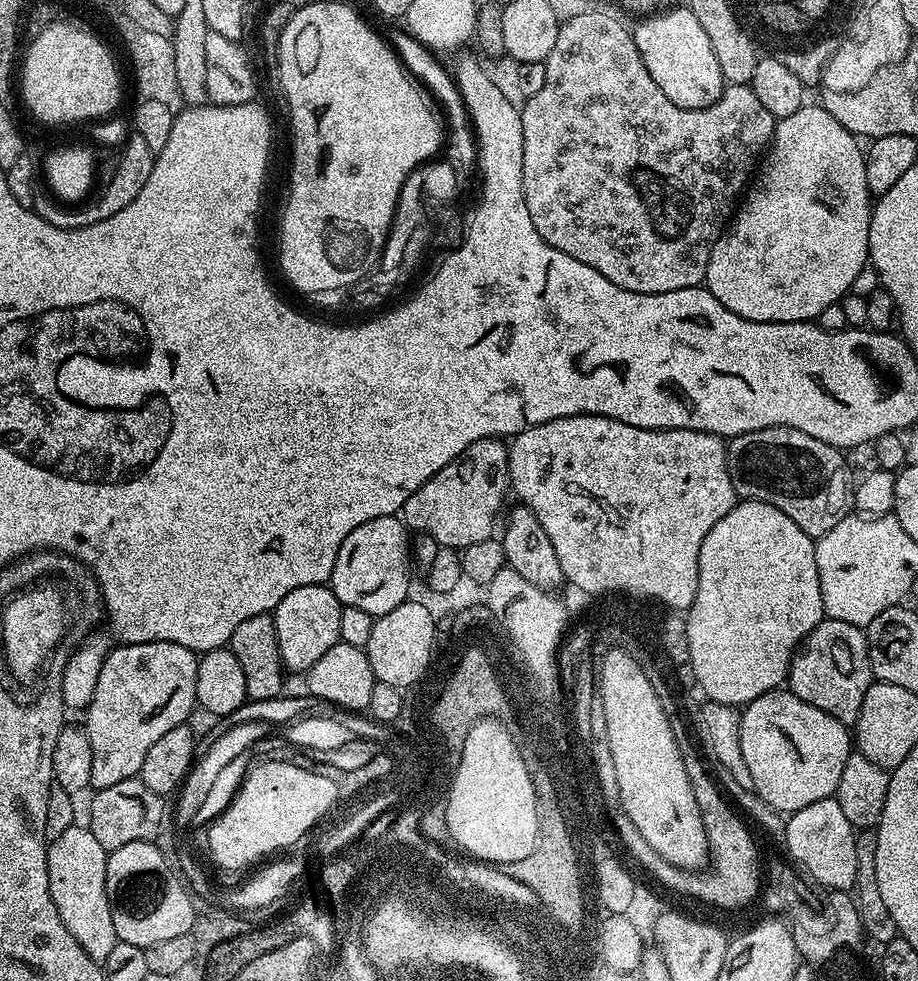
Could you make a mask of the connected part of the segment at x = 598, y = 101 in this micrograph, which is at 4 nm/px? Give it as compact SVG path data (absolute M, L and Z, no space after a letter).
M580 12L569 20L565 19L560 26L558 42L554 42L554 50L550 50L544 69L546 86L542 86L538 94L527 97L520 108L524 138L522 184L526 208L530 210L530 218L533 219L538 234L542 234L547 244L554 246L556 250L562 250L562 254L570 254L570 258L578 258L578 262L594 266L594 270L598 270L602 278L610 278L610 282L614 282L614 286L622 286L622 290L638 294L666 294L670 290L701 287L705 283L704 275L712 248L729 223L753 175L758 157L771 141L772 131L776 129L776 117L768 113L762 102L758 102L754 90L747 84L728 84L716 103L708 108L683 108L670 102L670 98L666 98L666 94L658 90L658 82L650 78L631 31L627 27L624 29L623 22L615 20L608 12Z

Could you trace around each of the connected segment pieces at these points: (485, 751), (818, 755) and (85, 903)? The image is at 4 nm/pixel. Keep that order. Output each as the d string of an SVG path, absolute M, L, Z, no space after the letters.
M480 724L476 732L472 732L472 740L468 740L468 749L464 751L464 762L456 779L456 792L446 792L451 797L448 820L451 821L452 833L455 833L458 846L473 861L481 861L487 865L518 865L518 857L527 851L532 843L534 816L534 792L532 788L533 773L529 761L516 757L516 748L512 748L512 740L504 736L504 728L496 728L496 724Z
M791 690L766 692L743 705L740 717L740 745L746 770L750 772L751 787L757 796L777 814L791 814L810 806L810 802L822 802L827 796L835 797L836 787L842 778L842 770L854 752L854 740L849 725L830 718L818 706L802 702Z
M74 826L48 844L48 877L50 894L62 922L74 934L74 938L97 962L110 958L110 950L117 944L114 918L110 914L110 902L106 894L106 862L108 853L102 842L94 838L87 826Z

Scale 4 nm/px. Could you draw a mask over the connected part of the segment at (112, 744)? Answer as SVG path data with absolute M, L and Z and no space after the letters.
M135 642L133 644L125 644L121 648L108 653L102 662L102 670L98 674L98 682L94 686L94 694L92 700L88 703L86 715L88 717L82 720L82 726L86 730L86 734L90 738L90 754L93 758L90 761L90 785L93 789L99 790L106 786L114 786L114 782L122 782L123 780L133 779L139 773L142 766L142 758L146 758L146 753L150 750L150 746L154 746L154 742L158 742L158 738L162 738L162 734L174 730L174 726L185 723L191 714L192 708L197 707L196 702L196 679L198 678L198 656L197 653L191 652L186 646L178 646L174 642L146 642L141 644Z

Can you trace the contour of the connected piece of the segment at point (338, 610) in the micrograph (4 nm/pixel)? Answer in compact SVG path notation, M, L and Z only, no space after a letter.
M328 584L298 586L298 590L290 590L290 594L278 602L271 617L278 634L278 650L289 673L308 673L330 646L340 643L338 622L342 619L342 605Z

